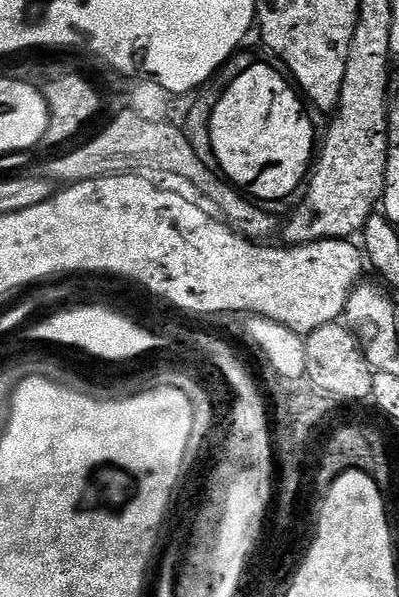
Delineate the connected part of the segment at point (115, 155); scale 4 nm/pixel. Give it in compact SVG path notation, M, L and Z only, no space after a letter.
M132 111L124 112L106 129L99 130L86 145L55 158L49 165L48 176L57 183L76 183L96 177L111 177L115 173L170 173L173 177L190 181L218 209L216 212L224 218L234 233L240 233L246 239L251 236L260 237L264 233L269 214L261 211L256 203L228 180L218 176L208 164L201 162L176 124L173 126L165 121L148 121Z

